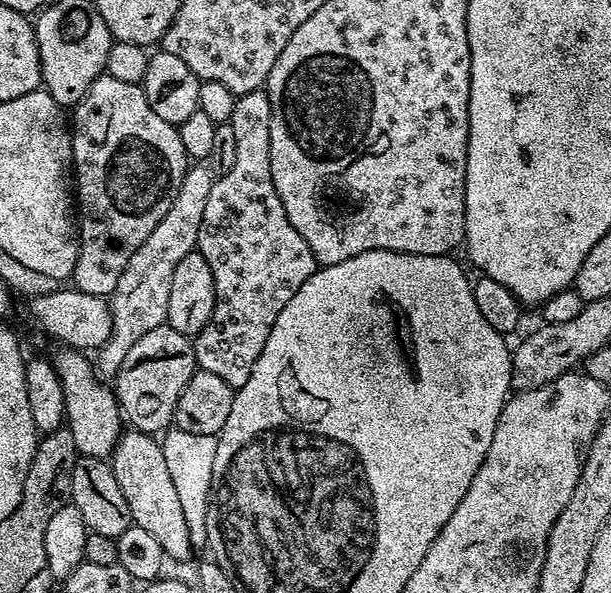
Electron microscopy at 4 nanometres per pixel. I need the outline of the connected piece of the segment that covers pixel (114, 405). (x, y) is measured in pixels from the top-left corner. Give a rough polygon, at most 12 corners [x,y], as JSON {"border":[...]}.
{"border":[[57,351],[64,416],[85,458],[122,435],[113,387],[87,353]]}

